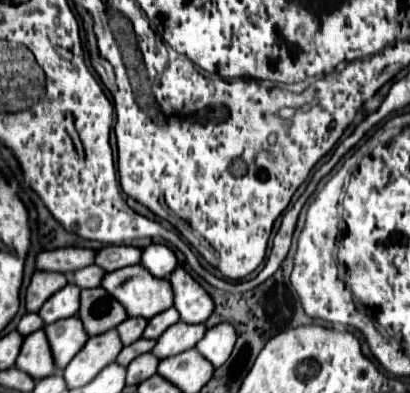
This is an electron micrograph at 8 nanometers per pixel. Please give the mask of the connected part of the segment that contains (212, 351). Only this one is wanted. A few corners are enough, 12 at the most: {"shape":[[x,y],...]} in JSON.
{"shape":[[217,324],[197,342],[215,368],[235,346],[235,328]]}

